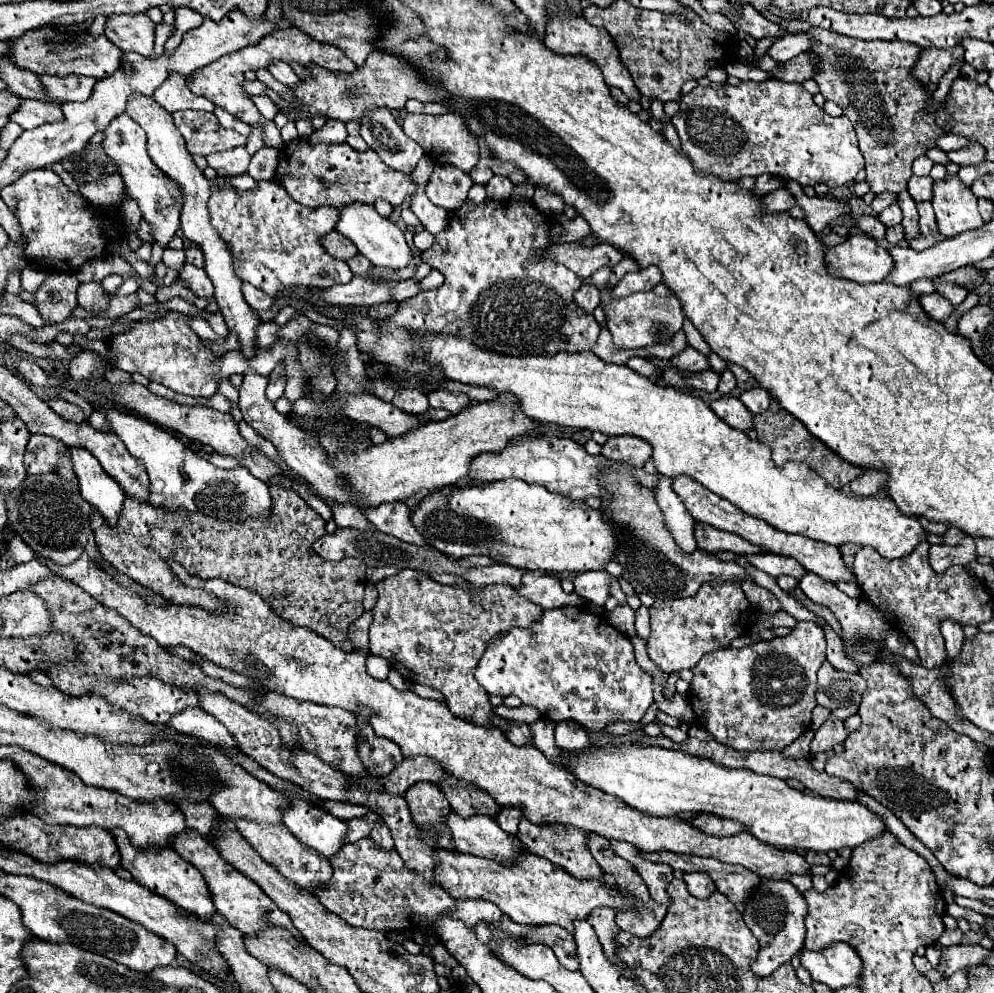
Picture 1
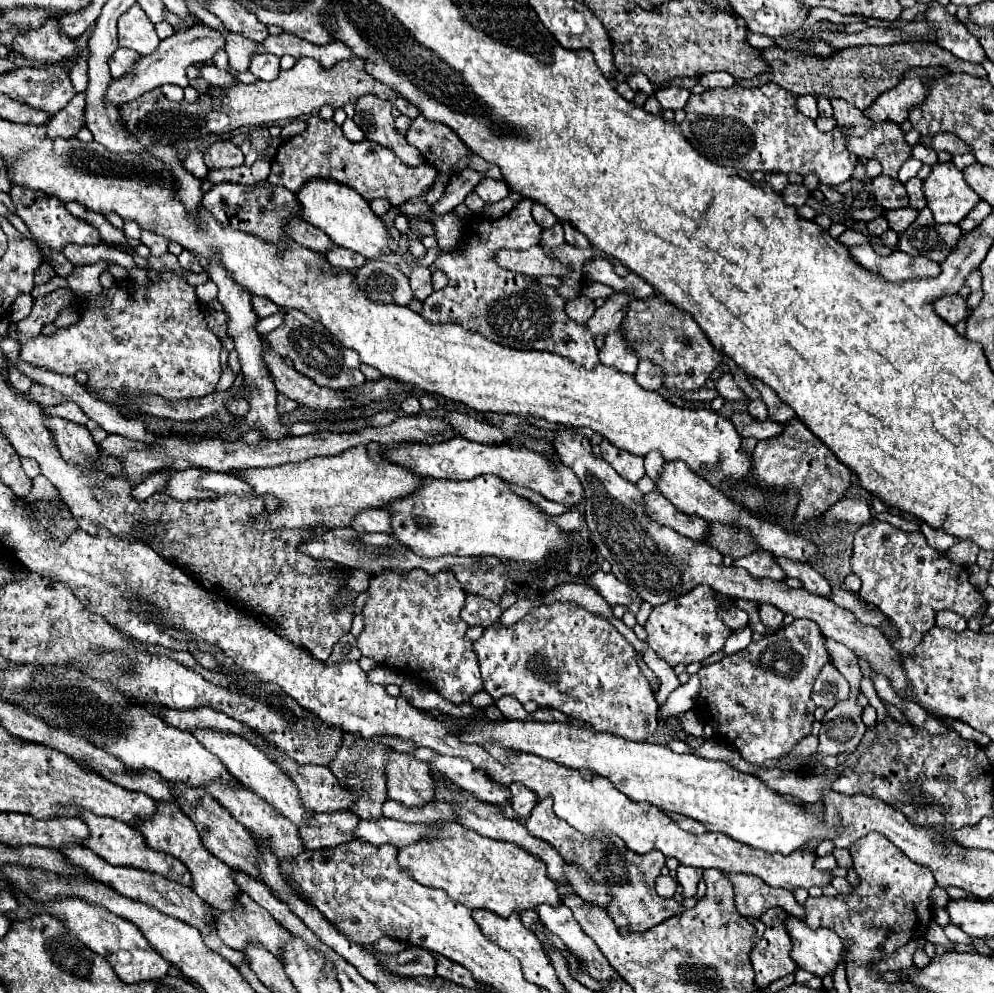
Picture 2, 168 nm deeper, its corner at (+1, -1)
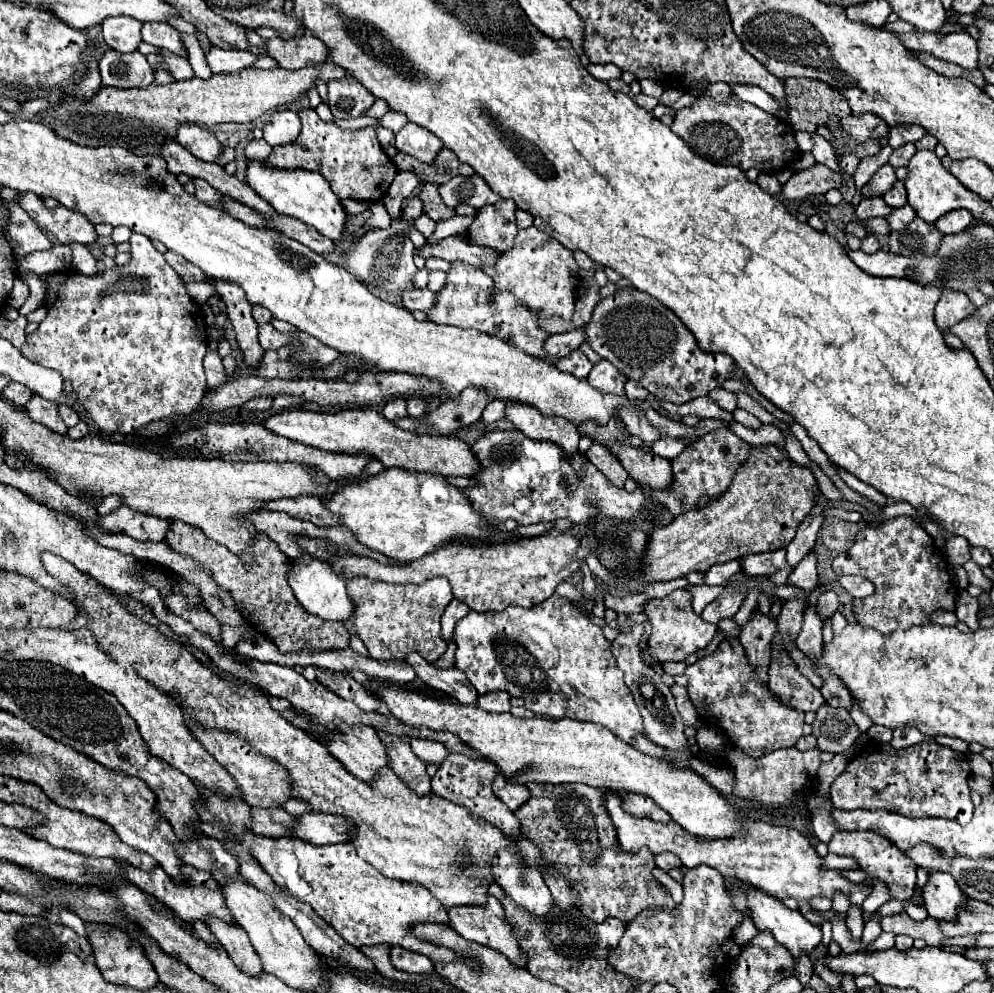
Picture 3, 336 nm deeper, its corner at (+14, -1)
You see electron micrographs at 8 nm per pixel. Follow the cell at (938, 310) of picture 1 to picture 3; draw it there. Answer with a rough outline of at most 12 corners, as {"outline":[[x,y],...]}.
{"outline":[[948,288],[936,304],[938,328],[968,318],[976,308],[964,292]]}

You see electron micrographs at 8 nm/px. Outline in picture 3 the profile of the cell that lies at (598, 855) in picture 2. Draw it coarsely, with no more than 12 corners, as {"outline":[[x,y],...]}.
{"outline":[[528,782],[520,832],[594,922],[672,912],[586,784]]}

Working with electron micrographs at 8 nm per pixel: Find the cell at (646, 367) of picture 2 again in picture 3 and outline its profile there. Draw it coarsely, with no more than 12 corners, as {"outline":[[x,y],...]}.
{"outline":[[626,382],[626,396],[646,400],[648,392],[640,382]]}

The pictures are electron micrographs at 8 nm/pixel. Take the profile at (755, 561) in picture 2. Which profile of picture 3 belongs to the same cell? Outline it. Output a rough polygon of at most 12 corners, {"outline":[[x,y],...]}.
{"outline":[[740,560],[716,564],[706,572],[706,584],[724,586],[742,572]]}

